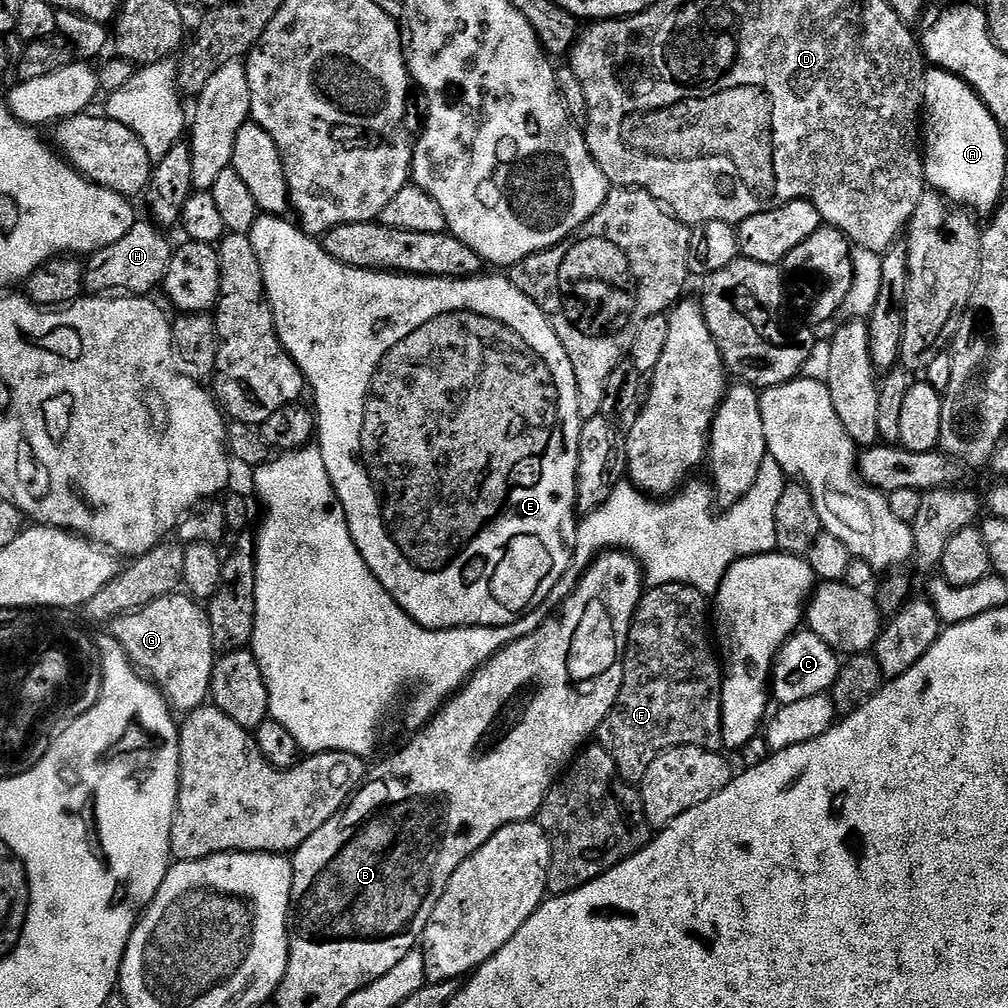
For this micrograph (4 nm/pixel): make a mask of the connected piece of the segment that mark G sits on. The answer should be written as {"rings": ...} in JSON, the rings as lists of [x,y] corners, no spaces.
{"rings":[[[188,594],[158,597],[144,608],[126,612],[110,621],[110,634],[124,647],[124,653],[147,679],[159,688],[165,700],[177,713],[187,714],[195,708],[205,707],[212,691],[212,675],[218,659],[218,649],[205,605]]]}

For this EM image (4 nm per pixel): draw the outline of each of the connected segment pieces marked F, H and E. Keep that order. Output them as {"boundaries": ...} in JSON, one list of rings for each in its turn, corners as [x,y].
{"boundaries":[[[[658,584],[649,587],[636,607],[628,635],[628,647],[622,655],[622,690],[610,714],[600,723],[598,744],[612,755],[616,772],[624,783],[639,785],[650,762],[672,748],[694,746],[711,752],[720,752],[724,748],[720,705],[720,691],[724,689],[722,664],[716,661],[718,652],[714,647],[714,632],[710,627],[710,604],[697,588],[688,584]]],[[[140,218],[110,246],[91,253],[84,270],[84,287],[92,294],[127,294],[147,297],[164,283],[164,275],[170,266],[174,251],[165,233],[151,219]]],[[[268,214],[259,216],[250,233],[252,245],[262,266],[264,292],[272,308],[278,338],[299,366],[310,392],[316,395],[314,415],[318,440],[320,436],[318,447],[326,462],[326,474],[330,474],[330,482],[344,507],[350,538],[354,538],[358,554],[362,554],[374,578],[382,582],[402,611],[433,632],[443,628],[506,626],[541,607],[550,590],[558,586],[562,574],[572,567],[574,552],[567,528],[568,524],[575,525],[578,520],[575,484],[582,421],[578,414],[574,366],[570,366],[570,358],[562,342],[558,342],[558,334],[554,334],[542,310],[538,310],[522,290],[514,287],[507,275],[481,274],[466,280],[450,280],[439,276],[402,276],[394,272],[348,268],[330,258],[319,239],[309,236],[289,220],[279,220]]]]}

